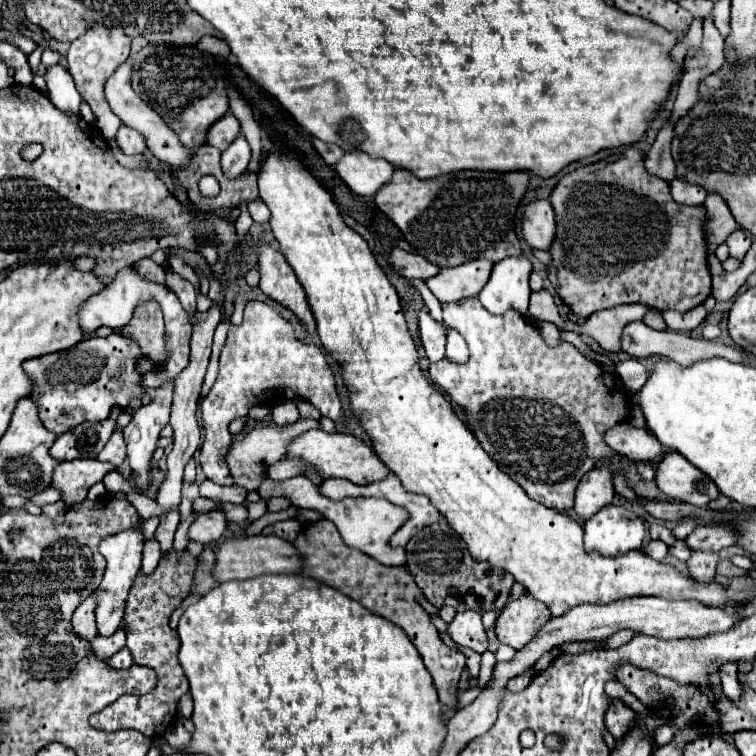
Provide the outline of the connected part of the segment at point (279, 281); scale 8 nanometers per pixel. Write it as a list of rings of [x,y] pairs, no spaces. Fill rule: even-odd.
[[[256,245],[258,265],[260,265],[260,289],[272,301],[278,301],[286,309],[290,309],[296,319],[306,327],[308,333],[316,331],[316,323],[308,301],[304,297],[304,289],[298,283],[292,267],[288,267],[282,253],[278,253],[272,245]]]

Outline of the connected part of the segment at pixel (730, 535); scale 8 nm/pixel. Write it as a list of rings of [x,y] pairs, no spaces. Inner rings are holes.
[[[730,525],[696,527],[686,537],[686,545],[692,551],[720,551],[724,547],[736,545],[736,531],[732,531]]]

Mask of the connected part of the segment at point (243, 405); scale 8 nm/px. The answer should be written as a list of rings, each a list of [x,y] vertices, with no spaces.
[[[250,301],[244,309],[244,321],[238,327],[230,327],[228,329],[228,337],[226,337],[226,345],[222,349],[220,355],[220,375],[212,387],[212,391],[208,393],[208,397],[200,403],[200,413],[204,419],[204,429],[206,429],[206,437],[204,437],[204,445],[200,449],[200,465],[204,475],[218,483],[218,485],[232,485],[232,475],[228,473],[228,465],[224,465],[224,453],[228,453],[228,445],[230,445],[230,433],[228,433],[228,425],[234,419],[240,417],[248,417],[250,407],[254,405],[268,405],[272,407],[274,401],[284,401],[284,399],[308,399],[322,415],[330,417],[332,421],[342,421],[342,405],[340,405],[340,397],[336,393],[336,381],[334,375],[328,367],[328,363],[324,361],[324,353],[318,347],[312,345],[304,345],[294,337],[294,331],[290,327],[290,323],[286,323],[270,305],[260,303],[260,301]]]

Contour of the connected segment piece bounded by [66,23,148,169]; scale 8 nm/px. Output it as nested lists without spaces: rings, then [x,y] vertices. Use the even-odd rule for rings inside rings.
[[[94,23],[94,25],[88,27],[88,31],[84,35],[80,35],[76,41],[70,43],[70,51],[68,51],[66,59],[68,59],[68,71],[72,73],[72,77],[76,81],[76,89],[80,93],[80,97],[90,105],[92,113],[96,115],[96,127],[102,131],[104,139],[110,143],[112,151],[114,151],[114,157],[118,159],[118,163],[132,169],[132,167],[148,167],[148,161],[126,157],[126,155],[122,155],[116,149],[112,137],[122,127],[122,121],[110,111],[104,95],[96,95],[96,93],[102,93],[104,83],[108,81],[108,77],[130,57],[130,45],[132,45],[132,37],[128,37],[122,29],[108,29],[108,27],[100,25],[100,23]]]

